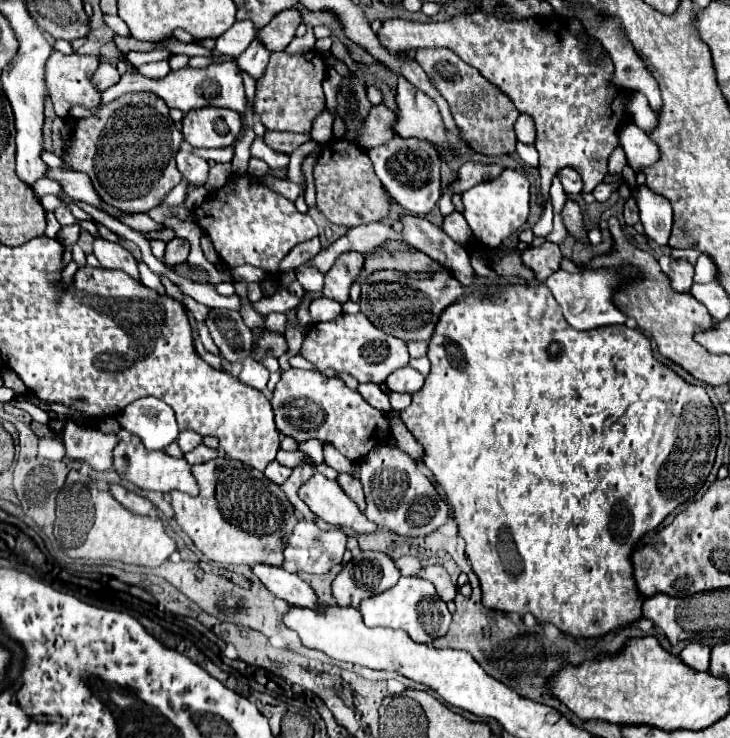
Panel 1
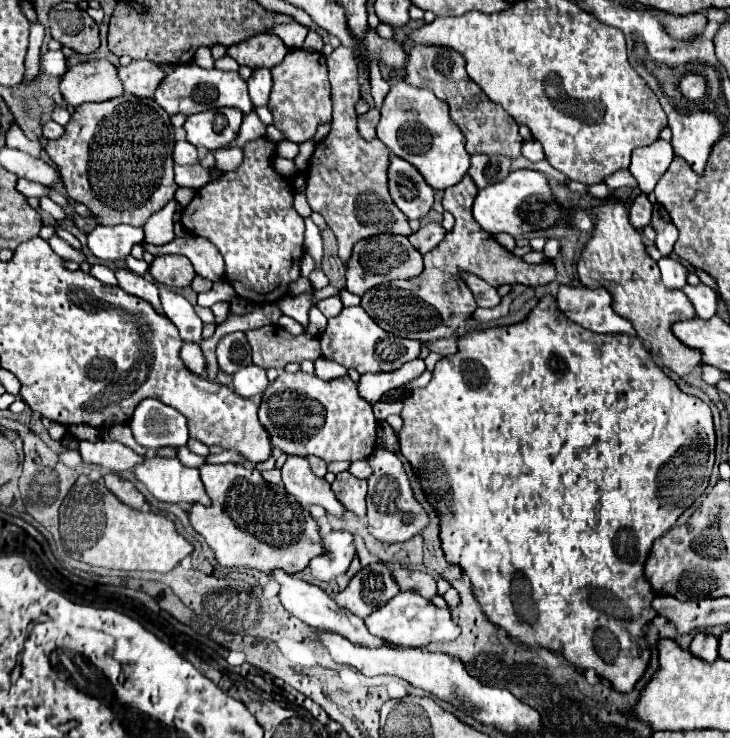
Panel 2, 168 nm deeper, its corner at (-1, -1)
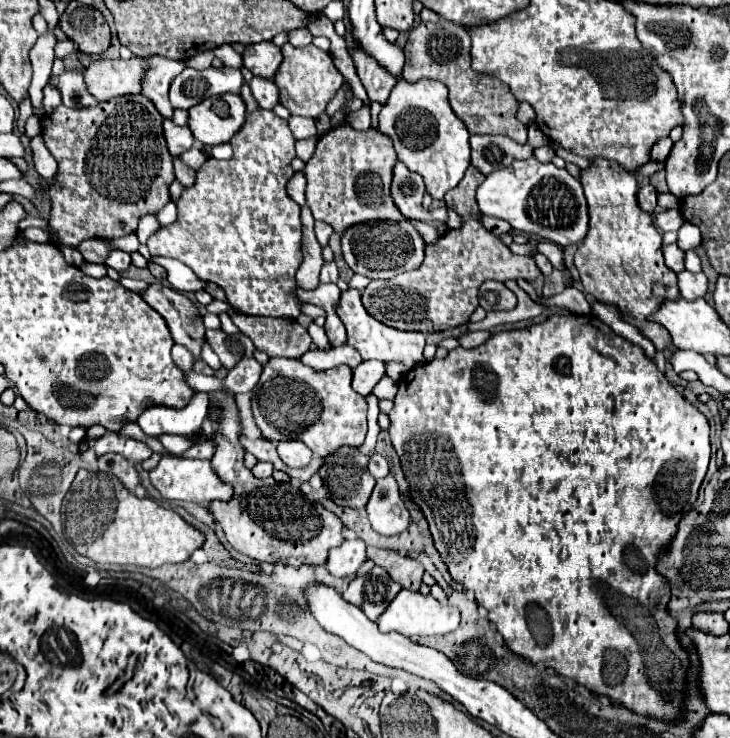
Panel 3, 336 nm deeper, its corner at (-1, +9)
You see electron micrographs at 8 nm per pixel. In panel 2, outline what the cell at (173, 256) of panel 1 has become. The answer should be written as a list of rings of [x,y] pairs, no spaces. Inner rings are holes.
[[[173,254],[155,256],[149,272],[159,284],[173,288],[185,288],[195,278],[195,270],[191,262],[185,256],[173,256]]]

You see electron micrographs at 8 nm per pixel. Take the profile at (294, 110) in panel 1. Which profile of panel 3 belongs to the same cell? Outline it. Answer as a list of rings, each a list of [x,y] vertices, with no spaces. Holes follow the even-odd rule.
[[[291,44],[281,46],[283,52],[283,64],[279,66],[275,74],[275,84],[281,92],[279,102],[295,116],[305,116],[305,118],[317,118],[323,114],[327,102],[337,94],[337,90],[343,84],[341,72],[335,68],[333,58],[329,52],[319,50],[317,46],[309,44],[303,48],[295,48]]]

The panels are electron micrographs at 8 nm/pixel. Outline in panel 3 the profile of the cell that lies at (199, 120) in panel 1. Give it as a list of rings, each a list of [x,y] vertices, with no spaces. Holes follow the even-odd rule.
[[[239,94],[211,96],[189,108],[189,130],[207,146],[229,142],[245,122],[245,104]]]

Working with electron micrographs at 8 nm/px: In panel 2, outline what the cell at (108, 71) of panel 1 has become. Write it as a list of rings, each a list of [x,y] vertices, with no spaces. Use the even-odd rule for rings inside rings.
[[[133,60],[129,66],[119,68],[119,76],[125,84],[125,92],[139,98],[153,98],[165,72],[151,60]]]

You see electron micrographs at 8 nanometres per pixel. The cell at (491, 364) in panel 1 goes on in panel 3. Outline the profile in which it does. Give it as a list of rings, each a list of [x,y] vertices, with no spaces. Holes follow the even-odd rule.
[[[555,314],[541,324],[497,332],[477,348],[455,348],[443,360],[431,360],[409,370],[399,380],[395,408],[389,418],[393,448],[399,454],[411,498],[429,522],[435,548],[453,580],[475,592],[477,604],[489,612],[489,620],[495,622],[509,648],[531,662],[545,662],[557,674],[587,686],[599,696],[607,696],[611,702],[625,704],[637,714],[659,720],[677,718],[683,696],[683,680],[679,684],[677,678],[685,674],[687,652],[675,638],[677,624],[667,614],[667,602],[671,598],[669,582],[657,574],[655,562],[657,554],[673,538],[685,508],[693,508],[705,478],[711,456],[707,416],[667,382],[665,374],[637,344],[617,336],[599,318]]]

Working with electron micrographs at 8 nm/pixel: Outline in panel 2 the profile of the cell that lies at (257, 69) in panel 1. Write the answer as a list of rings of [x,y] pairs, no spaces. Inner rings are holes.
[[[253,70],[247,84],[249,84],[249,98],[251,98],[253,106],[255,108],[267,106],[269,92],[271,92],[271,72],[269,70]]]

